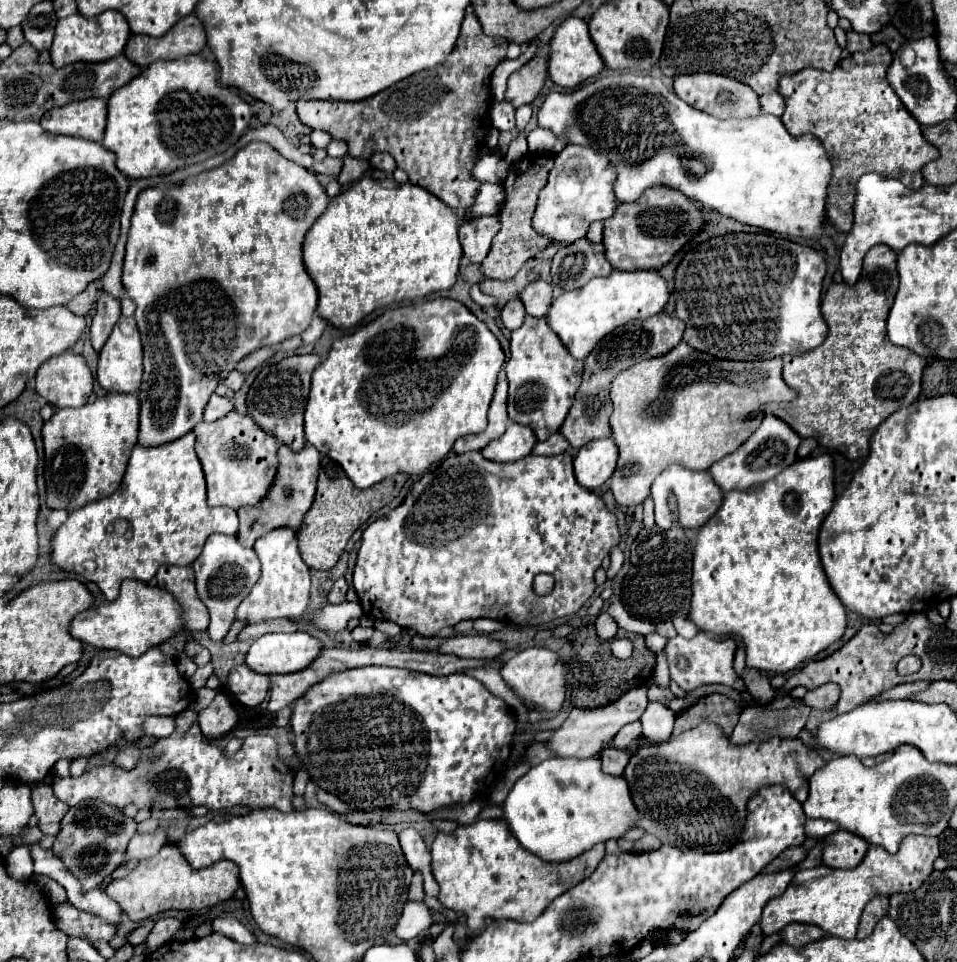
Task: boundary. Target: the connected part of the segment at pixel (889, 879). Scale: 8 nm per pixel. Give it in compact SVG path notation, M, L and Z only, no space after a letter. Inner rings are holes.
M907 836L897 854L889 854L881 846L871 846L865 860L851 870L835 870L827 866L799 870L785 894L769 900L759 922L765 936L781 932L791 922L803 922L823 928L837 938L855 938L855 930L865 904L875 896L891 896L897 892L917 890L933 872L933 862L939 858L939 838Z

